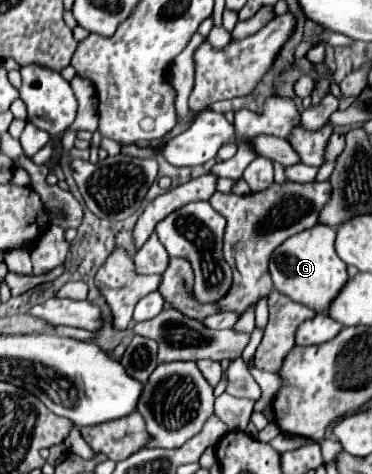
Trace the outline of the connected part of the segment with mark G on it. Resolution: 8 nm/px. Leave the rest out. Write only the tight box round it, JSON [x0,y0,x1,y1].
[269,223,347,313]

